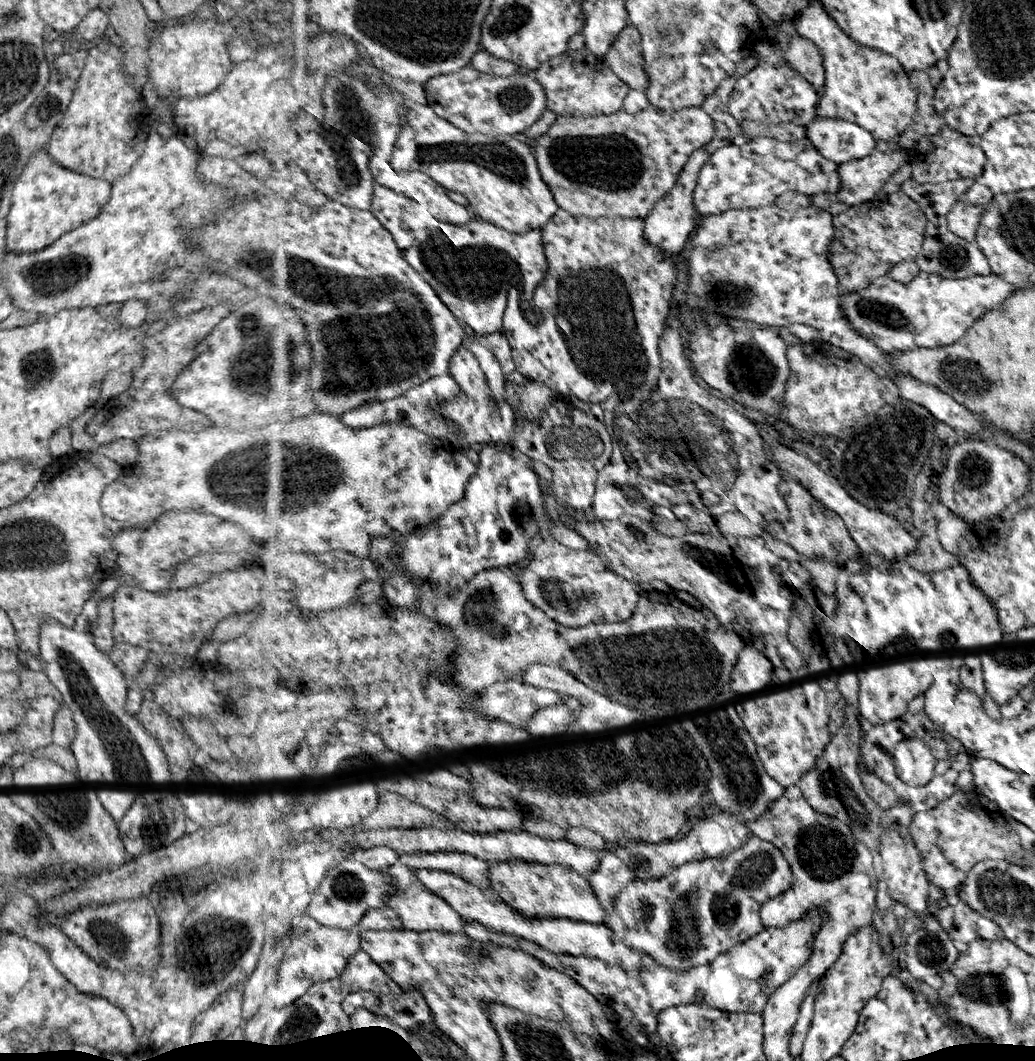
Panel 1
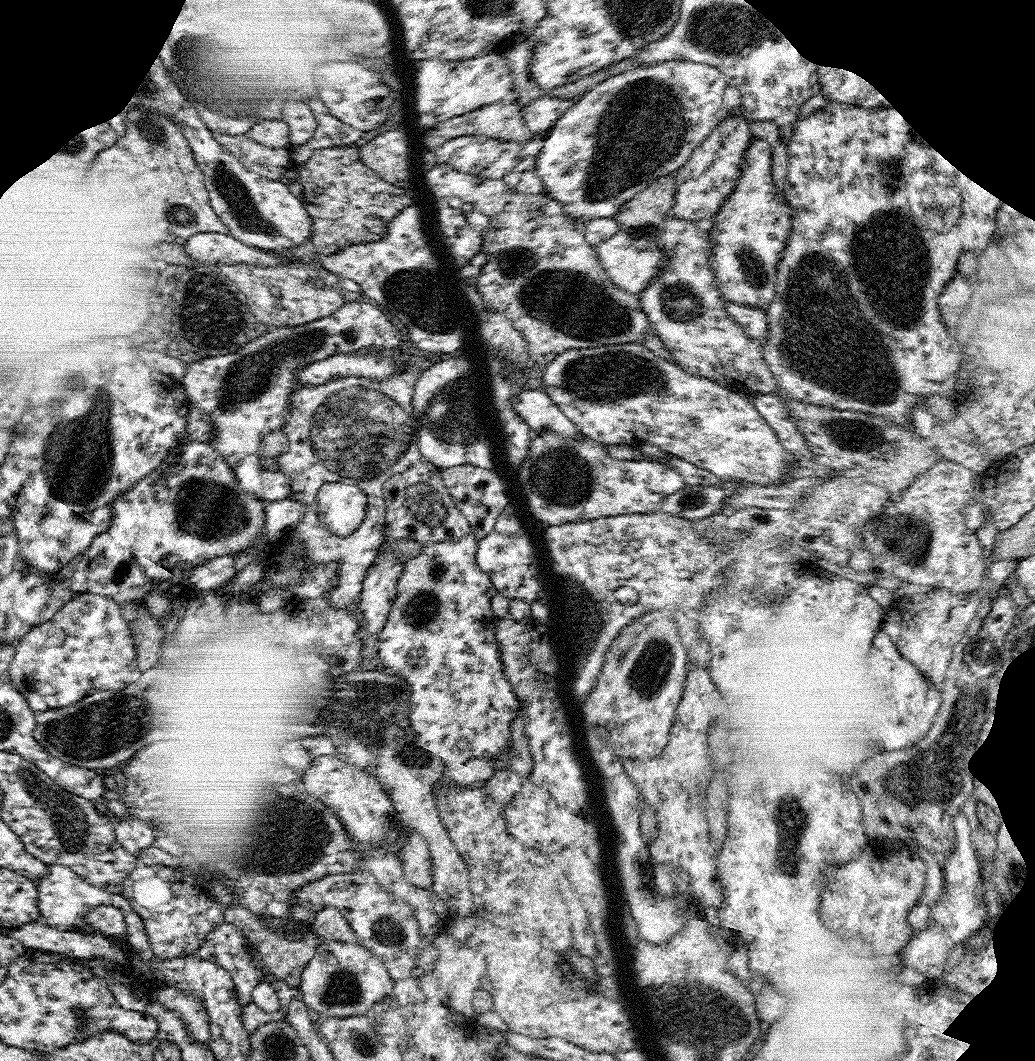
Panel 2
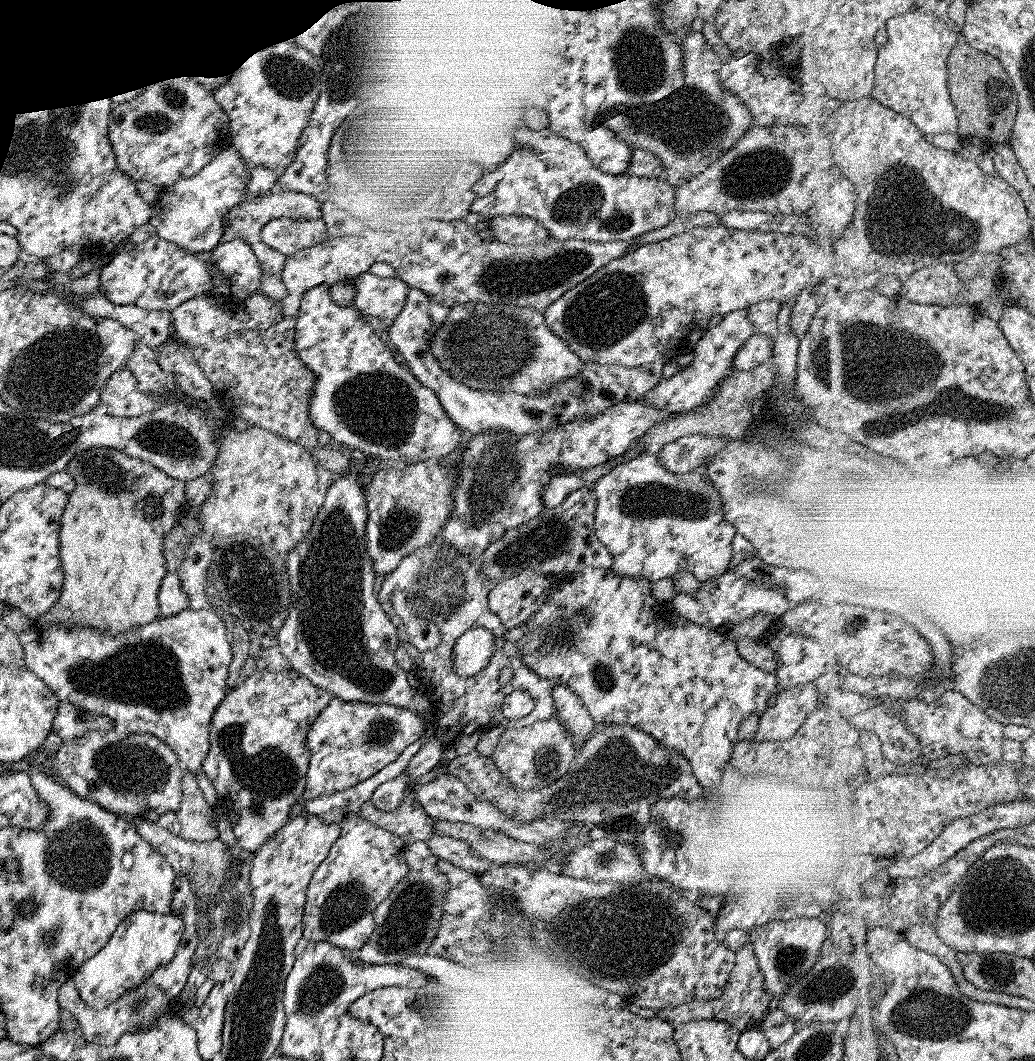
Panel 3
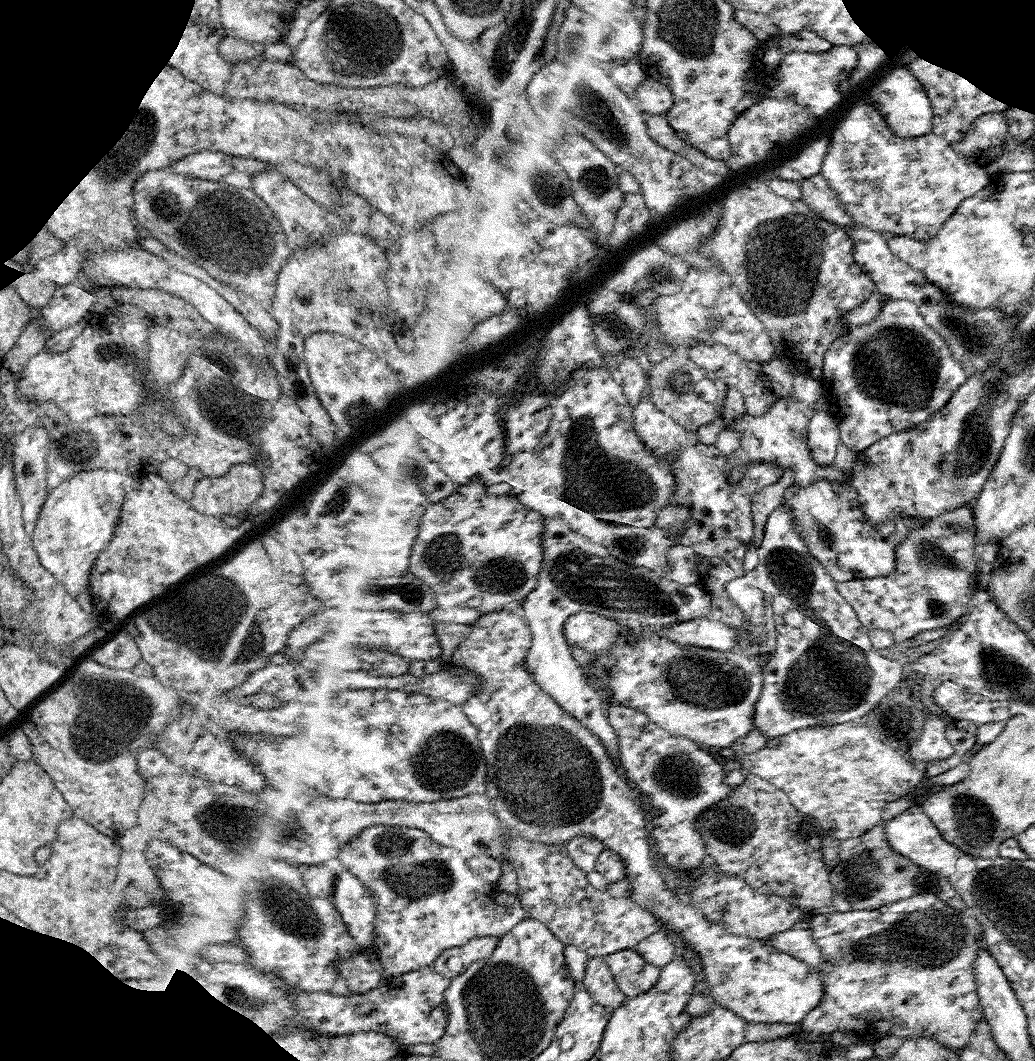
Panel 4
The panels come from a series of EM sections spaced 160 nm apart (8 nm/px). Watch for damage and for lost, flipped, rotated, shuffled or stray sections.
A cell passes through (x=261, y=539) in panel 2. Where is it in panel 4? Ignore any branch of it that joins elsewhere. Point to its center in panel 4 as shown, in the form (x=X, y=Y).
(x=833, y=525)

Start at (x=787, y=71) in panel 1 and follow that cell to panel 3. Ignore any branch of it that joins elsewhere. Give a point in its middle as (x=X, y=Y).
(x=286, y=236)

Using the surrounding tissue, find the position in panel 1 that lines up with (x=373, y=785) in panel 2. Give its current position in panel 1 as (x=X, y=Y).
(x=472, y=685)

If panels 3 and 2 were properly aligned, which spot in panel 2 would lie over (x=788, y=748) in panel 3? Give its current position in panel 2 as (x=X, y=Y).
(x=504, y=850)

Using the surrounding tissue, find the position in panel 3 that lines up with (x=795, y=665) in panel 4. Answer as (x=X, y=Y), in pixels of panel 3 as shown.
(x=360, y=592)

